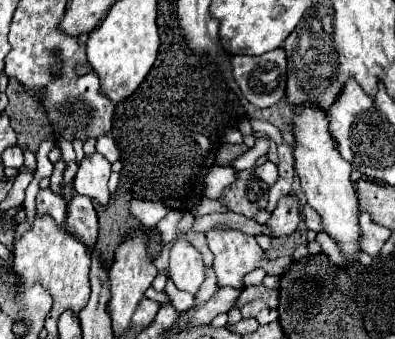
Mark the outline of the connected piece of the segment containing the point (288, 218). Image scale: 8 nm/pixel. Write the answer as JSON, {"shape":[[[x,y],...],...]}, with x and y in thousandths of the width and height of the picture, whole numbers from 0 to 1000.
{"shape":[[[719,575],[699,617],[689,622],[684,646],[678,646],[678,670],[689,681],[694,699],[719,699],[719,693],[734,693],[749,681],[754,658],[759,658],[759,599],[754,599],[754,581],[749,575]]]}

